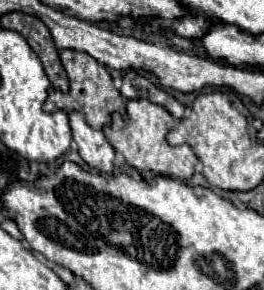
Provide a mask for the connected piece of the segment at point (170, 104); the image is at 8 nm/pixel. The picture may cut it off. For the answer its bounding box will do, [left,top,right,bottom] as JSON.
[121,70,185,118]

